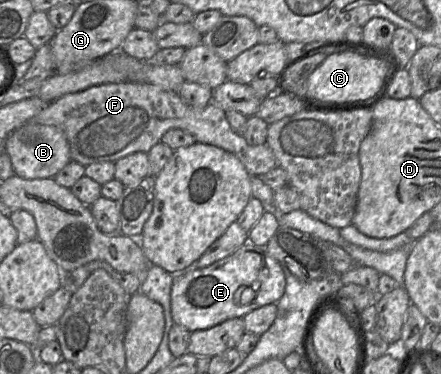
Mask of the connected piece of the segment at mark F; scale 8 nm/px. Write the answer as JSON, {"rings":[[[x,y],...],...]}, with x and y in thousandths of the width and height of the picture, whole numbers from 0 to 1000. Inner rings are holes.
{"rings":[[[333,219],[243,222],[150,251],[111,275],[66,326],[136,345],[156,382],[161,430],[190,447],[227,433],[261,436],[306,406],[336,409],[385,345],[417,348],[435,358],[444,380],[485,388],[533,414],[569,471],[592,471],[628,447],[610,388],[565,388],[522,340],[510,297],[492,278],[478,273],[460,291],[442,291],[422,281],[401,246]]]}

